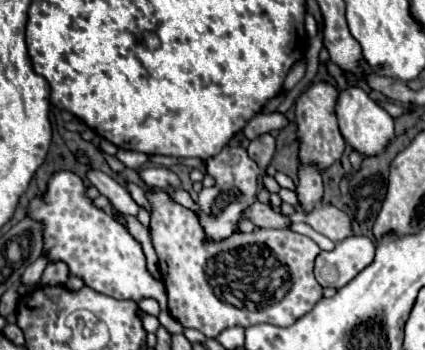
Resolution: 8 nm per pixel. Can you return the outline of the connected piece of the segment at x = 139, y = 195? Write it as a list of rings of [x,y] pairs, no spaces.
[[[127,184],[127,190],[129,190],[129,194],[133,196],[133,200],[135,200],[139,206],[145,206],[147,210],[151,210],[151,208],[149,208],[149,202],[147,202],[147,198],[145,198],[145,190],[143,190],[143,188],[139,188],[139,186],[135,186],[135,184]]]

